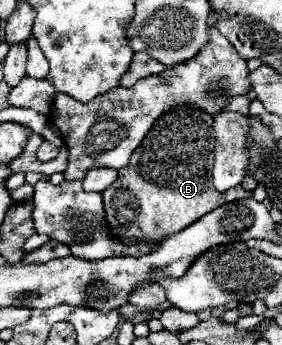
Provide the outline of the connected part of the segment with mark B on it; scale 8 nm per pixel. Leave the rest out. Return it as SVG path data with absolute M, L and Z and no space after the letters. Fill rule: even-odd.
M178 105L152 125L132 153L130 163L118 169L118 181L102 193L112 235L128 241L158 241L186 229L224 203L252 197L252 191L240 185L224 193L214 189L212 165L216 137L212 123L214 117L210 113L192 105Z

